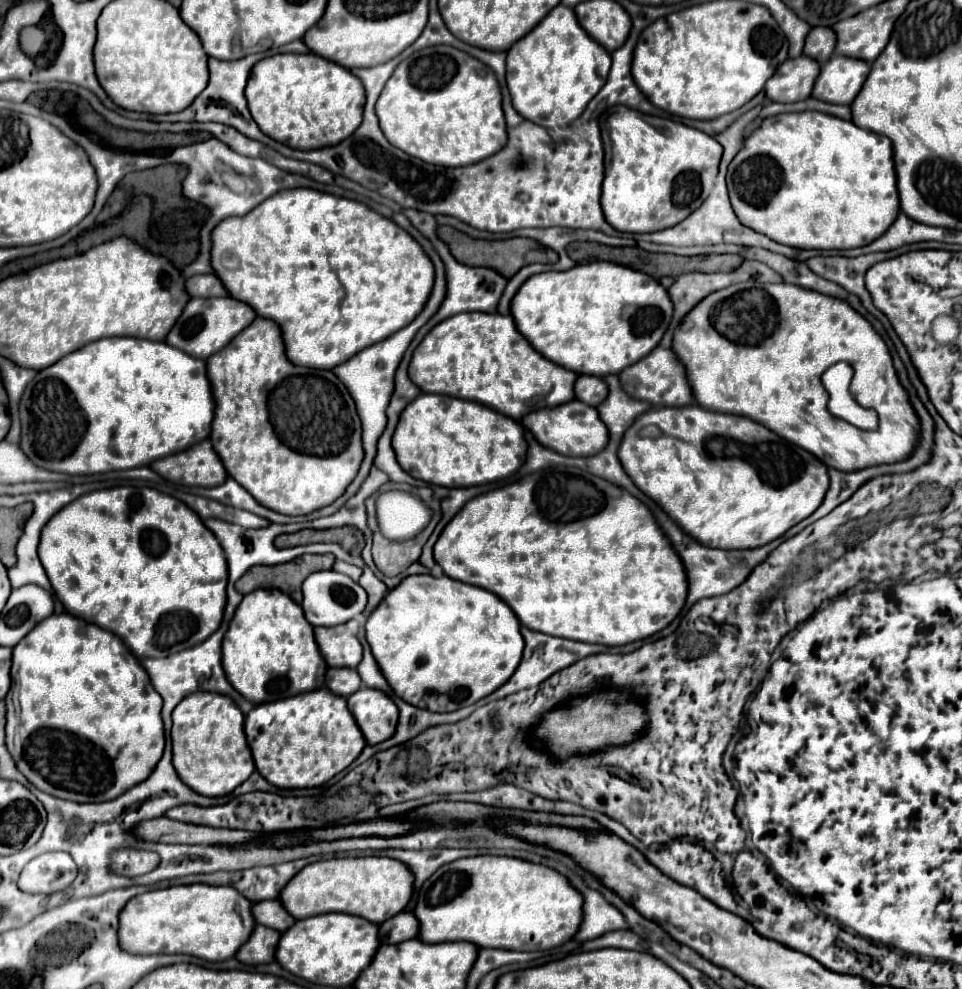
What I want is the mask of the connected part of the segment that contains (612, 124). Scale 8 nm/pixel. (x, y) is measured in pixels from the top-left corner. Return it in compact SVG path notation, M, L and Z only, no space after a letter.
M624 105L610 107L600 117L600 129L606 151L602 209L606 221L618 231L650 233L674 227L710 195L718 177L722 145L708 133Z

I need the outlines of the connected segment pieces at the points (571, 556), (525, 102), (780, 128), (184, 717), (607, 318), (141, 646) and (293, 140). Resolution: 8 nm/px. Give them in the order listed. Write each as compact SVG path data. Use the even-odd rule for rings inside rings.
M546 469L546 471L532 473L526 479L520 479L516 483L476 495L460 509L460 513L442 531L438 543L434 545L434 559L436 559L436 563L442 565L442 569L448 577L496 593L502 601L506 601L512 607L512 611L516 613L516 617L520 619L520 623L524 627L546 633L546 635L584 641L584 643L600 643L600 645L618 647L618 645L626 645L626 643L634 643L634 641L652 637L654 633L668 627L680 615L680 611L686 603L686 569L682 567L682 561L678 559L678 553L674 551L674 547L670 547L670 539L666 539L666 535L662 535L662 529L652 519L652 513L648 511L648 507L644 507L628 491L612 485L610 481L606 481L602 477L594 477L584 471L556 473L556 471Z
M566 5L554 7L526 37L522 37L518 43L514 43L508 51L506 59L506 81L512 95L514 109L528 121L540 125L540 127L568 127L574 119L582 115L588 101L602 89L602 85L608 79L612 59L610 53L586 35L582 27L578 27L578 19L574 11Z
M818 111L782 113L782 115L774 115L774 117L764 119L762 125L750 137L746 137L742 151L730 163L726 183L728 183L734 213L740 219L742 225L752 227L754 231L768 235L776 243L792 245L792 247L798 247L798 249L854 249L854 247L868 245L868 243L876 241L878 237L882 237L886 233L886 227L890 227L890 223L894 223L894 219L900 213L896 173L894 173L894 161L892 161L892 141L888 137L884 137L884 135L860 129L852 121L842 121L838 117L818 113Z
M190 695L172 713L172 753L180 779L200 795L218 797L234 791L254 771L254 761L244 735L244 715L224 695Z
M606 261L576 265L568 271L546 271L532 275L512 299L512 317L516 327L522 331L522 335L526 335L526 339L530 339L530 345L538 353L580 375L598 377L620 373L638 363L638 359L650 355L650 351L664 337L672 315L674 303L670 303L670 293L660 285L660 281L642 271ZM628 307L634 307L634 313L624 317L624 309Z
M112 487L112 489L100 489L100 491L92 491L86 493L82 497L78 497L74 503L68 503L62 511L58 511L42 529L42 537L40 537L40 545L38 545L38 555L40 561L46 569L46 575L58 595L58 599L64 603L64 607L80 617L80 619L88 619L88 623L98 623L98 627L112 631L114 635L118 635L126 647L130 647L130 651L134 651L136 657L146 659L146 657L168 657L172 653L190 649L198 643L202 643L204 639L208 639L222 621L224 615L224 607L226 607L226 583L228 583L228 567L226 567L226 553L220 547L218 539L214 537L214 533L204 525L204 521L198 517L196 511L192 511L186 503L160 493L156 489L148 489L148 487Z
M280 53L258 61L246 85L248 109L268 137L294 149L320 149L350 137L362 123L364 85L346 67L314 53Z

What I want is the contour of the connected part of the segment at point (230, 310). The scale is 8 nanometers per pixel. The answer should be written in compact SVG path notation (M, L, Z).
M234 297L190 299L186 305L186 311L180 315L176 325L168 333L166 343L198 359L206 359L214 355L216 351L220 351L222 347L226 347L226 343L230 343L230 339L234 339L238 331L246 329L254 321L254 317L256 317L256 311L248 303L238 301Z

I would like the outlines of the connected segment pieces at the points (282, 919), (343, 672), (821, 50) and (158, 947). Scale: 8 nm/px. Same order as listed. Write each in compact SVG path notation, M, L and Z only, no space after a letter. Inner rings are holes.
M278 899L254 903L252 913L254 913L256 923L266 925L266 927L272 927L272 929L276 929L280 933L288 931L296 923L296 919L292 915L288 915L288 911L284 909L284 905Z
M330 667L326 671L326 683L324 683L330 691L348 697L350 693L358 691L362 681L358 679L356 669L348 669L348 667Z
M814 27L804 45L804 55L816 59L818 63L826 63L836 51L836 35L832 27Z
M174 885L142 893L126 903L120 915L120 945L128 953L186 953L206 961L232 959L252 935L256 923L250 919L250 899L238 895L230 885Z

